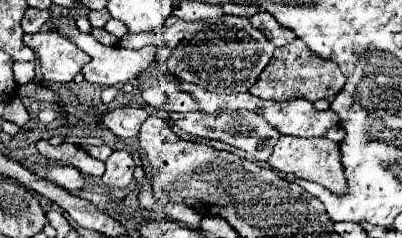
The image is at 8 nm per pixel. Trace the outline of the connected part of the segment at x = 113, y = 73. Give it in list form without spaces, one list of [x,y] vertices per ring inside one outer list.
[[[56,16],[56,24],[54,26],[56,26],[56,32],[60,32],[68,40],[72,40],[78,48],[82,48],[92,58],[82,70],[84,80],[88,80],[88,82],[98,82],[98,84],[108,84],[108,86],[124,84],[124,82],[136,78],[138,72],[142,72],[154,60],[154,54],[156,54],[154,46],[144,46],[142,50],[126,50],[126,48],[118,48],[118,46],[104,46],[92,34],[82,34],[76,28],[74,18],[70,18],[70,16]]]

